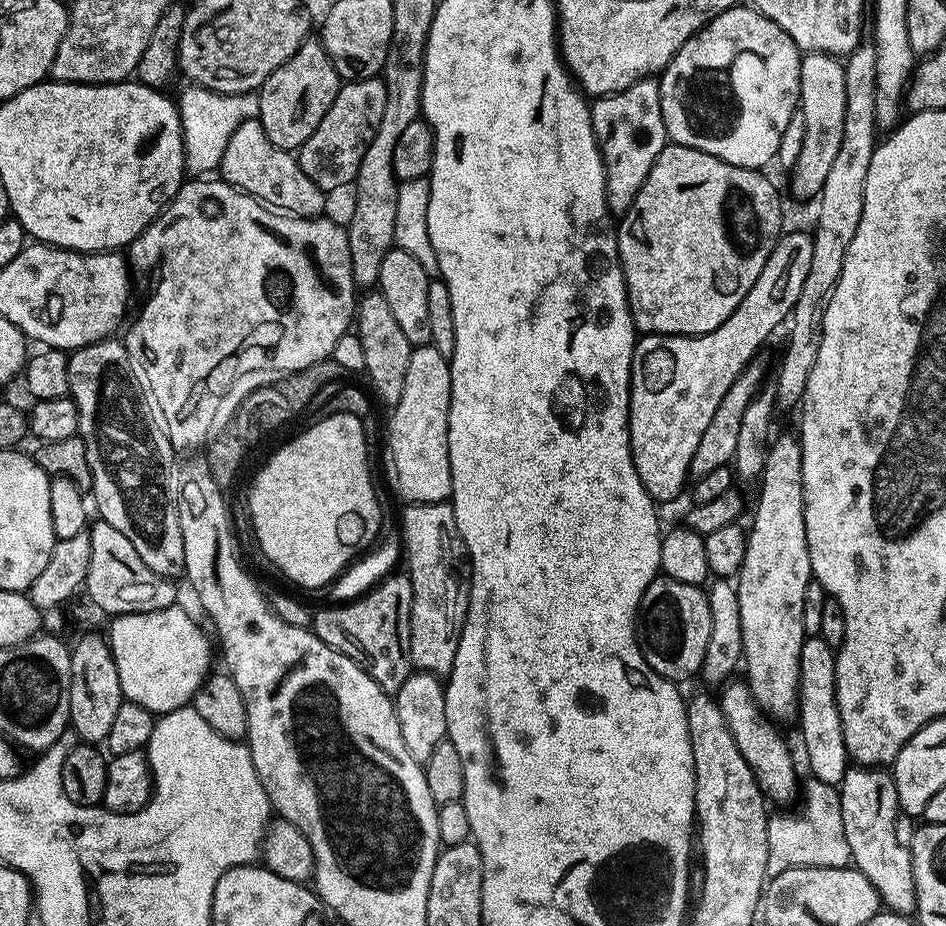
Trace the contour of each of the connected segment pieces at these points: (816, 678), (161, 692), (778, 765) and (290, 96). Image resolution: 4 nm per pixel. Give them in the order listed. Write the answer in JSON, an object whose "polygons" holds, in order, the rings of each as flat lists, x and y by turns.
{"polygons":[[[820,635,805,639,800,655,800,694,798,725,804,735,804,752,813,777,838,786,850,767,846,742,842,738,842,722,836,705,836,652]],[[181,606,163,608,153,612,131,612,125,616,115,617,106,631,106,639,114,654,114,662,118,666,118,682,122,686,125,700,138,702,138,706,146,706,153,714,173,712,191,705,196,691,210,674,208,668,212,664,212,648,204,637,204,632,192,621,192,616]],[[747,679,729,680,719,691,718,699,722,714,726,718,726,726,730,726,730,734,734,734,734,742,738,742,742,758,746,758,746,766,750,766,758,786,764,791,765,801,775,805,774,803,788,804,794,798,796,800,798,782,796,786,796,764,792,761,792,752,784,745,784,740,774,728,776,726,773,721,760,711,760,705,748,689]],[[315,38,305,40,304,45,281,68,274,70,263,88,259,89,258,119,270,142,274,142,274,146,289,150,301,148,306,138,310,138,310,134,318,130,318,122,322,122,326,110,330,110,341,83,340,75,336,73,323,43]]]}

